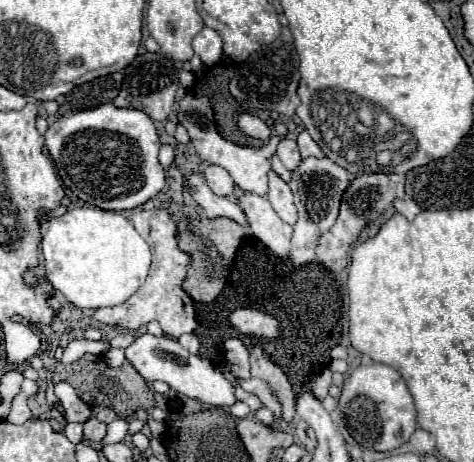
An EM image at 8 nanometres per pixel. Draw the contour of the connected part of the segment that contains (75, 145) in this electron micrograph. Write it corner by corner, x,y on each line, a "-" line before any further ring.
107,102
91,110
75,112
71,116
61,116
45,132
45,146
57,164
63,184
77,198
81,198
91,206
97,206
103,210
137,208
149,198
153,198
165,186
165,170
157,160
161,144
159,144
153,120
141,110
117,108
113,102

